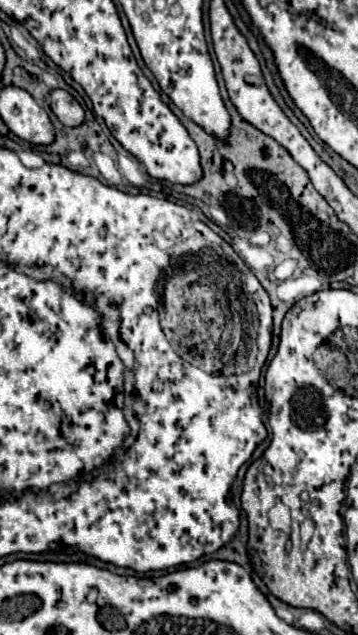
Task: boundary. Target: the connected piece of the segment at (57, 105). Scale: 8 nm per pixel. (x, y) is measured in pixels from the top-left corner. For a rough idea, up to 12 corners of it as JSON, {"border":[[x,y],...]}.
{"border":[[68,91],[50,93],[50,109],[62,125],[76,127],[84,109]]}

